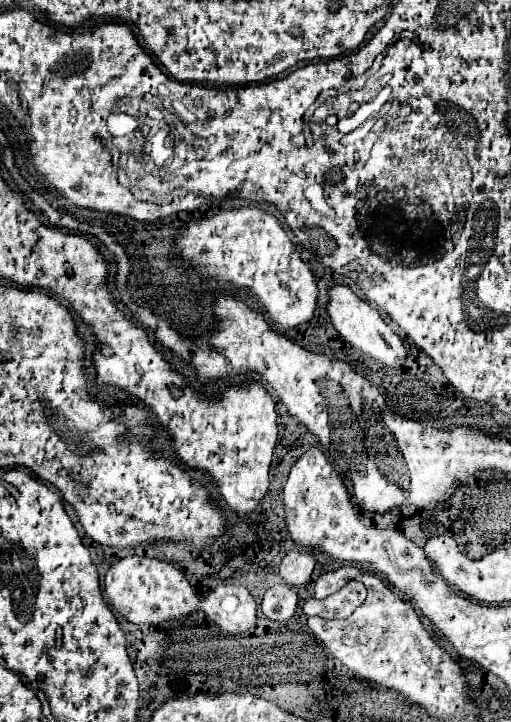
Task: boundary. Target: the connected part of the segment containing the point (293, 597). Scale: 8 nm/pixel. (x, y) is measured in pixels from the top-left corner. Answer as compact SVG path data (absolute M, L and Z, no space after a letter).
M277 582L277 584L273 584L273 586L265 592L263 602L261 602L261 610L263 610L263 614L265 614L269 620L285 622L285 620L289 620L289 618L295 614L297 604L299 604L299 594L297 594L297 590L295 590L291 584Z

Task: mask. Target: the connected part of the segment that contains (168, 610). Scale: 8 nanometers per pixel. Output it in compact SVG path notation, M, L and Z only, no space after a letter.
M127 556L111 564L105 576L105 594L113 608L133 624L155 624L167 620L179 620L199 610L199 598L195 588L187 582L181 570L175 566L151 560L145 556Z

